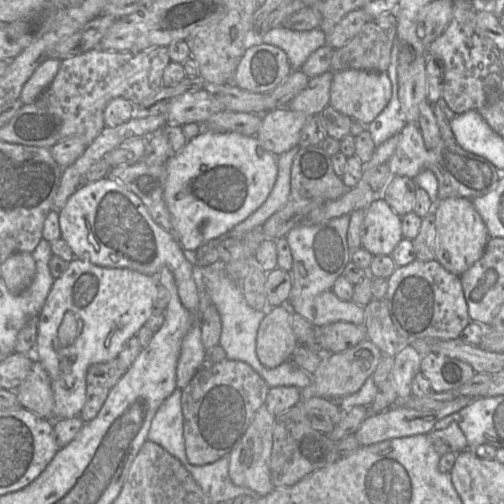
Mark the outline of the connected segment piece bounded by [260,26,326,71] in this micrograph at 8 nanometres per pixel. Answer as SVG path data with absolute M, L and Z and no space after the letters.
M279 26L264 33L260 40L284 50L293 71L301 69L308 57L326 44L326 34L319 27L297 31Z

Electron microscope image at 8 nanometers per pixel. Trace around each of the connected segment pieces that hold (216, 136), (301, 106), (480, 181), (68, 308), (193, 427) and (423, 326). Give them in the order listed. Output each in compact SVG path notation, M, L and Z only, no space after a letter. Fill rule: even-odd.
M203 129L199 135L189 140L181 151L179 151L178 153L174 153L170 158L168 158L164 165L167 172L167 178L164 188L164 200L170 212L171 222L173 226L172 234L179 241L182 248L186 252L196 252L202 245L206 244L212 239L218 238L224 233L227 233L237 224L246 220L266 201L274 187L278 175L277 156L267 151L262 146L257 137L245 136L237 132L219 133L205 129Z
M328 70L310 78L305 89L291 100L288 108L303 112L308 116L320 114L330 104L330 87L333 76L334 72Z
M407 122L399 135L400 141L387 163L392 176L415 179L422 170L431 170L438 181L439 201L452 197L474 199L488 194L497 186L497 169L488 159L464 150L457 143L444 143L443 140L434 148L427 148L415 123Z
M74 258L66 271L55 279L46 303L39 315L34 357L47 372L54 395L54 419L73 418L80 415L86 401L87 369L96 363L108 362L118 357L125 343L136 336L151 316L155 306L158 281L156 275L146 275L127 268L105 268L87 259ZM66 312L74 313L78 336L73 344L61 347L58 329Z
M204 359L182 390L183 436L186 456L192 465L219 460L238 445L257 410L265 404L270 387L247 363Z
M415 259L405 266L397 267L387 280L388 289L383 300L404 343L411 343L416 339L457 339L463 329L471 322L460 276L446 270L437 260L423 262Z

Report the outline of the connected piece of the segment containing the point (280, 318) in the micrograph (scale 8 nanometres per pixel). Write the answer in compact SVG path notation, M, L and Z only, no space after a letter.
M292 305L290 311L280 306L265 311L257 333L256 353L266 368L276 368L290 360L299 344L291 327L292 311Z

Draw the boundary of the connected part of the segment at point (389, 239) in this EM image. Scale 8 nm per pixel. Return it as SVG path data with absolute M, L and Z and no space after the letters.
M375 199L361 225L362 247L373 256L391 255L402 238L401 217L384 199Z

